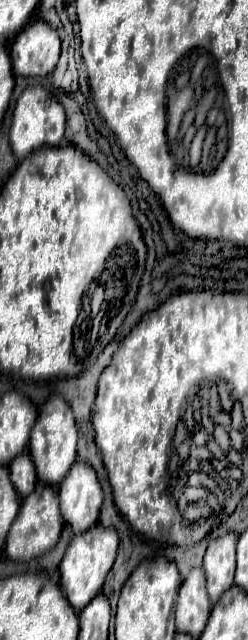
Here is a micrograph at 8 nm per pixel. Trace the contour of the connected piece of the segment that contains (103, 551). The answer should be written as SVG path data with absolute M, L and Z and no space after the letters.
M96 524L88 532L72 538L72 542L68 544L66 554L62 558L62 564L60 564L60 588L66 594L66 598L70 600L74 610L80 612L82 608L86 608L86 604L90 604L90 600L94 600L94 596L98 596L98 592L102 590L102 584L104 584L104 578L116 560L116 550L118 550L116 530L102 528L100 524Z

